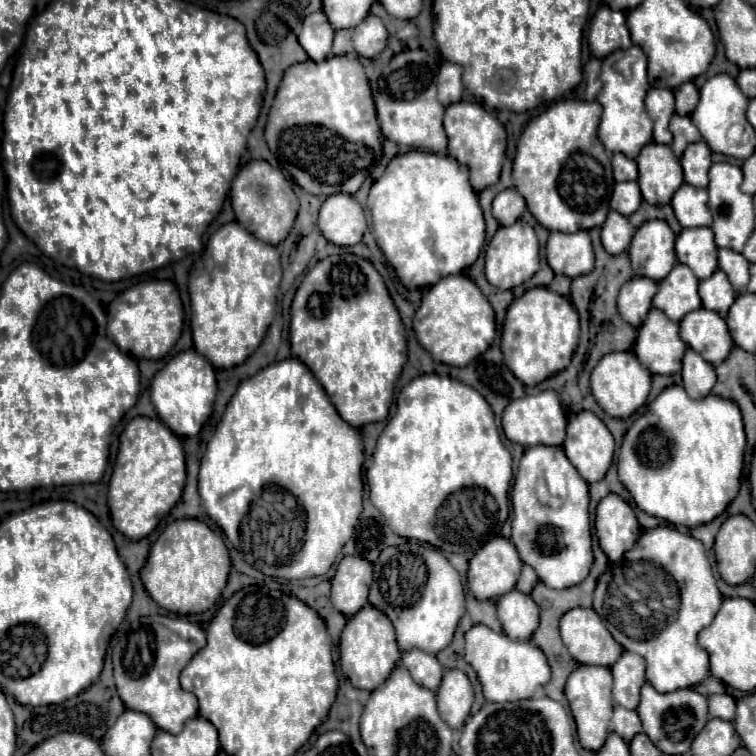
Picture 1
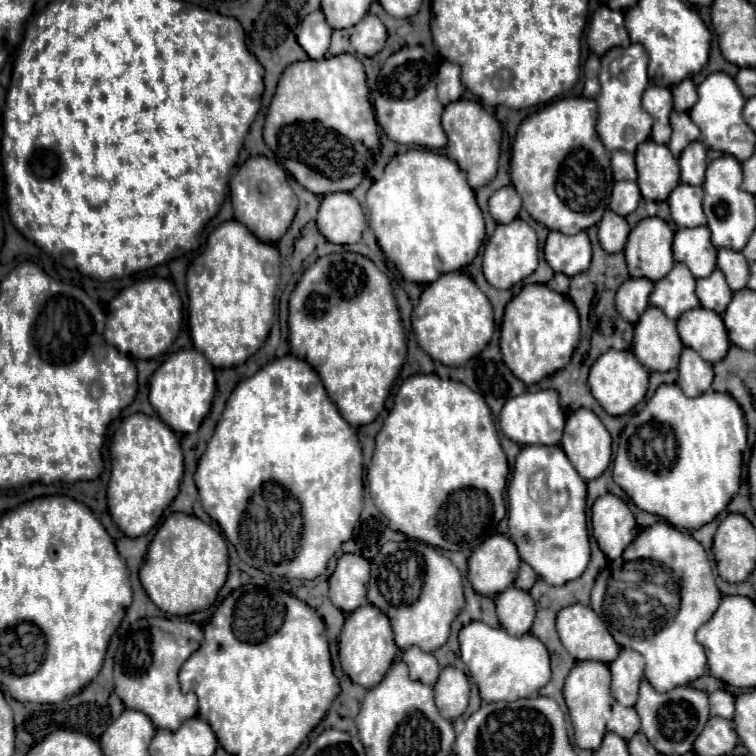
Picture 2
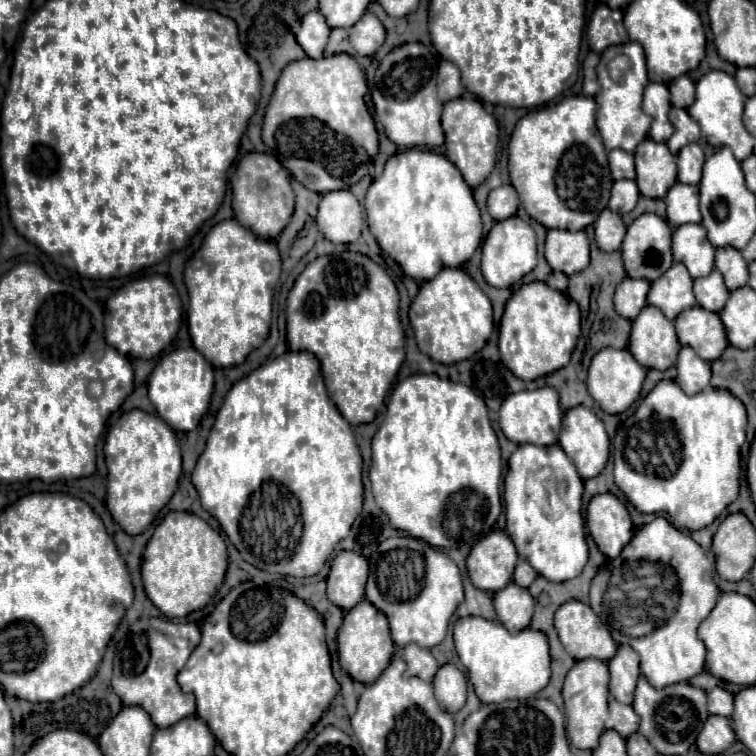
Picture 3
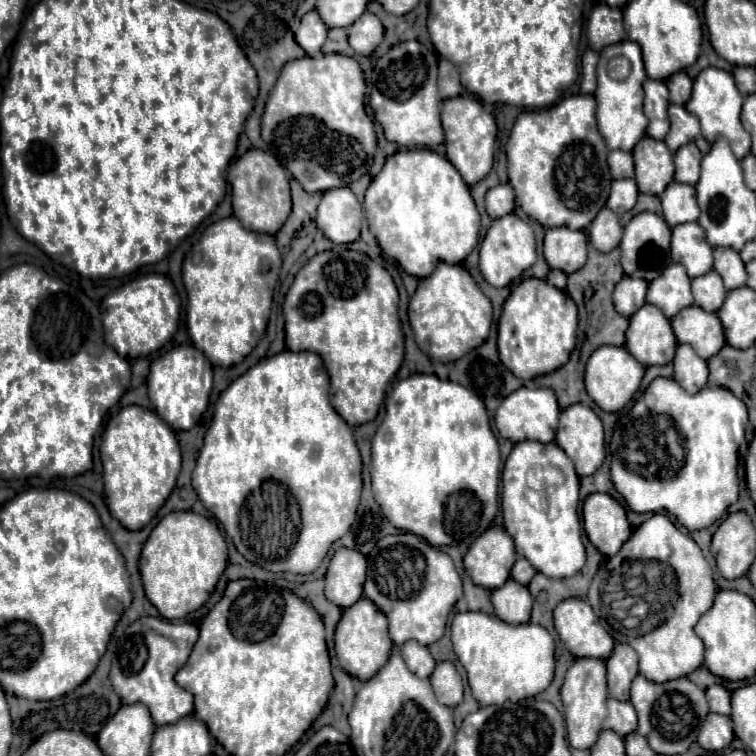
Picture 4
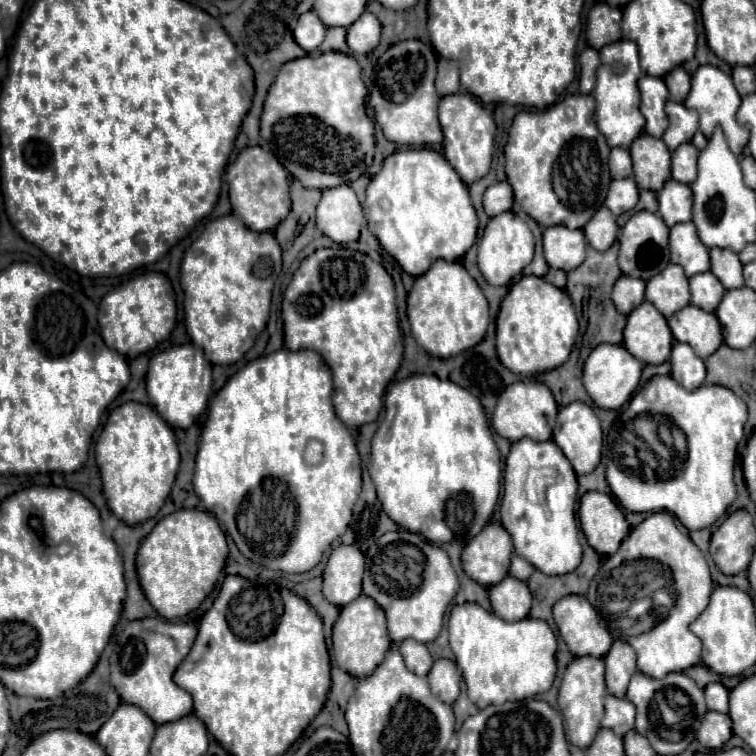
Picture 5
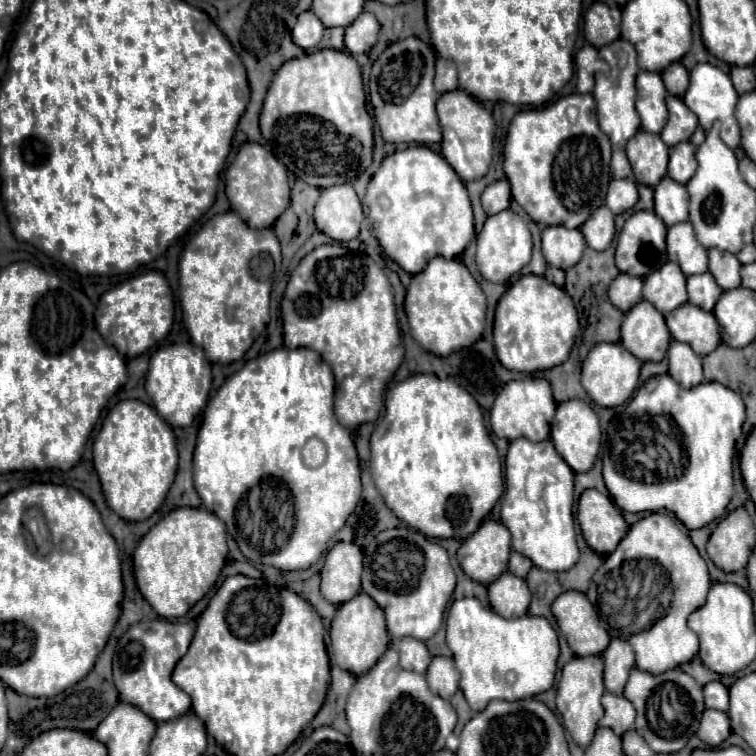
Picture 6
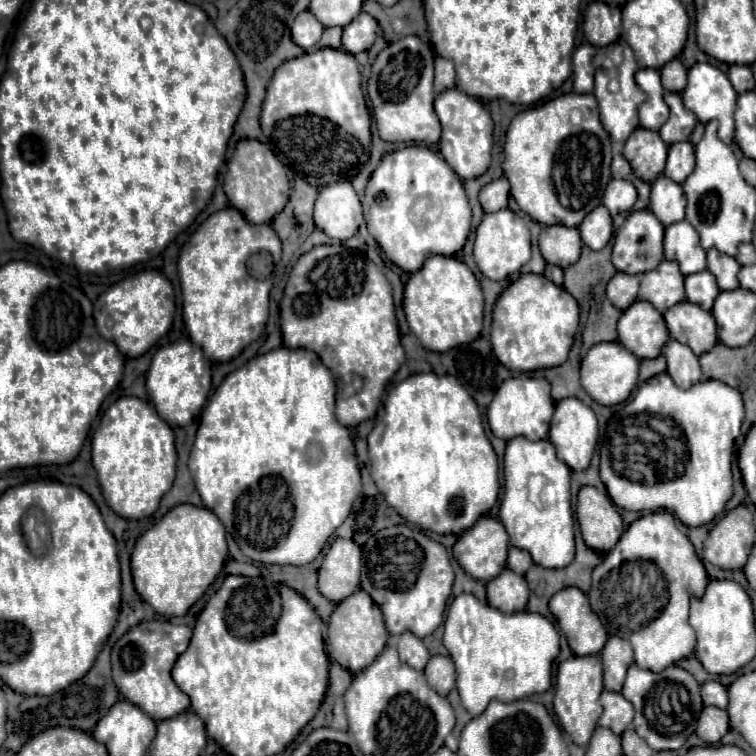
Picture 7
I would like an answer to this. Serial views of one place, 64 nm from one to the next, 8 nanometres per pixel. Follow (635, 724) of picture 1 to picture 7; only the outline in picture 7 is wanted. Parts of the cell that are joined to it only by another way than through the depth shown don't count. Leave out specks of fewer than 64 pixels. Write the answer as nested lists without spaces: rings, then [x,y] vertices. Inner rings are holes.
[[[604,690],[602,696],[600,696],[600,704],[604,708],[604,714],[598,720],[600,726],[606,726],[612,732],[622,734],[632,724],[634,708],[632,708],[632,704],[622,694]]]

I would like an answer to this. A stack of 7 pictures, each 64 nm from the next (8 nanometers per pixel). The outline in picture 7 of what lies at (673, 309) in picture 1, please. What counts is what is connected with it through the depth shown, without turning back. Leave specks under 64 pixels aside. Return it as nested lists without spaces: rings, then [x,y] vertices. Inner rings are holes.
[[[664,260],[660,268],[652,272],[644,272],[640,276],[640,300],[648,300],[660,312],[666,312],[678,302],[686,300],[684,292],[684,274],[680,272],[676,262]]]

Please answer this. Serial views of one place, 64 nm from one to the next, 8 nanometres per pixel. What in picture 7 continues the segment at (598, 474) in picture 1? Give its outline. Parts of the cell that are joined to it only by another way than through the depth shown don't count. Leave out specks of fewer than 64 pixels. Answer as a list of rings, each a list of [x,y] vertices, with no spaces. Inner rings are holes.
[[[564,398],[556,402],[556,412],[550,424],[550,442],[554,444],[560,460],[564,460],[572,470],[586,470],[598,444],[598,420],[592,408],[578,398]]]

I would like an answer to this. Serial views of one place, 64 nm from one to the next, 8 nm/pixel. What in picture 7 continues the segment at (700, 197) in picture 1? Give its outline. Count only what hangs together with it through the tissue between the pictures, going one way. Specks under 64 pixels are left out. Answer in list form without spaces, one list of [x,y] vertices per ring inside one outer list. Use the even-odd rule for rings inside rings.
[[[660,176],[660,180],[652,182],[650,210],[656,214],[656,218],[664,226],[684,220],[686,200],[684,200],[682,186],[678,182],[666,178],[666,176]]]

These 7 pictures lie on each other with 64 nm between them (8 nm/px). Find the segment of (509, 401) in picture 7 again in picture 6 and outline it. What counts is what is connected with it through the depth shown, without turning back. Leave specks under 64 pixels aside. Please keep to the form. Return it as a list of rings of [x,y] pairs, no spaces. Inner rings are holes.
[[[524,378],[524,380],[512,380],[508,382],[498,398],[494,400],[494,406],[490,410],[490,424],[498,438],[516,440],[526,436],[532,442],[548,440],[550,436],[550,424],[556,412],[556,402],[552,398],[552,388],[546,378]]]

